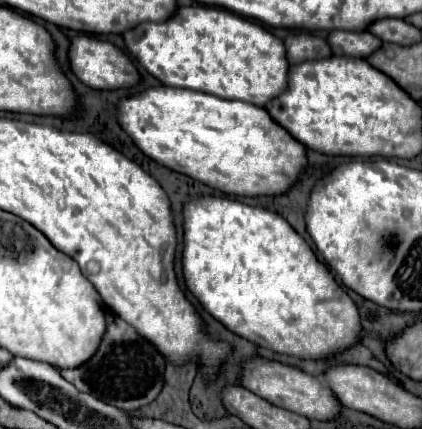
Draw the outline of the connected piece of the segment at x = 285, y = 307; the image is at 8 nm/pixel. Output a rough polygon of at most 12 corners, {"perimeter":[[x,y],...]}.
{"perimeter":[[184,206],[184,276],[216,320],[302,360],[358,306],[274,212]]}

